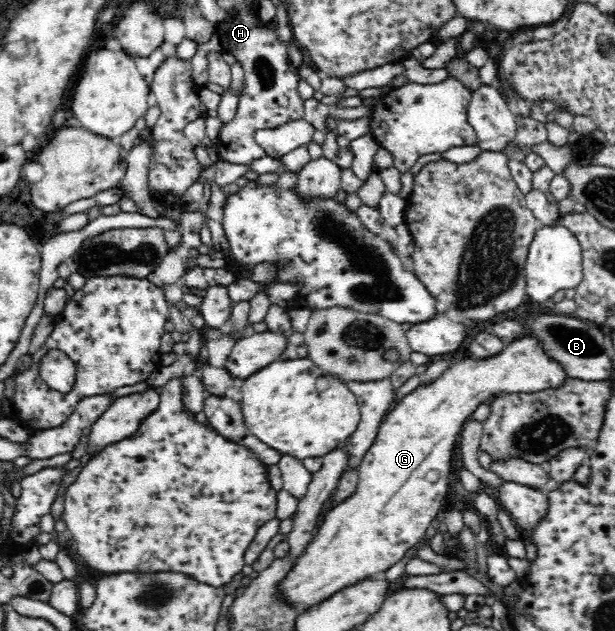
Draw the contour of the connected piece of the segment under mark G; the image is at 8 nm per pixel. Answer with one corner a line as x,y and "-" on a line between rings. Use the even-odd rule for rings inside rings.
530,334
505,345
500,354
491,358
475,359
464,354
436,380
422,383
410,394
396,400
379,426
374,444
358,464
359,479
355,491
322,516
314,538
306,545
302,556
296,559
292,570
276,586
278,599
294,607
297,612
306,612
323,604
344,588
370,577
384,575
402,560
409,548
422,541
430,525
439,524
440,513
447,502
452,452
464,424
472,419
478,406
490,404
501,395
556,390
564,386
569,377
566,368
546,353
542,341

